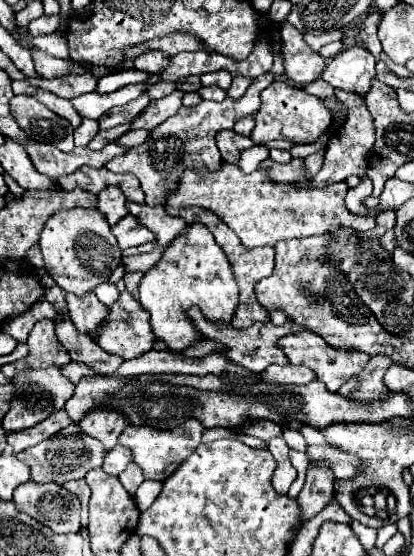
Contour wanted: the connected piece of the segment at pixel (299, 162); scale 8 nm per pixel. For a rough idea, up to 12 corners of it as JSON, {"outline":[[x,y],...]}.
{"outline":[[303,159],[286,164],[269,160],[259,168],[267,170],[277,183],[307,183]]}

